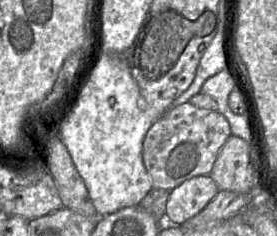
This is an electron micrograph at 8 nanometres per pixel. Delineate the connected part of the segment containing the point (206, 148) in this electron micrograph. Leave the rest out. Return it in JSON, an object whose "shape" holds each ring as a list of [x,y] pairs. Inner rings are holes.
{"shape":[[[190,102],[170,107],[147,131],[143,140],[143,163],[152,180],[153,188],[173,190],[182,182],[199,175],[210,175],[217,154],[231,136],[228,120],[218,111],[201,109]]]}

